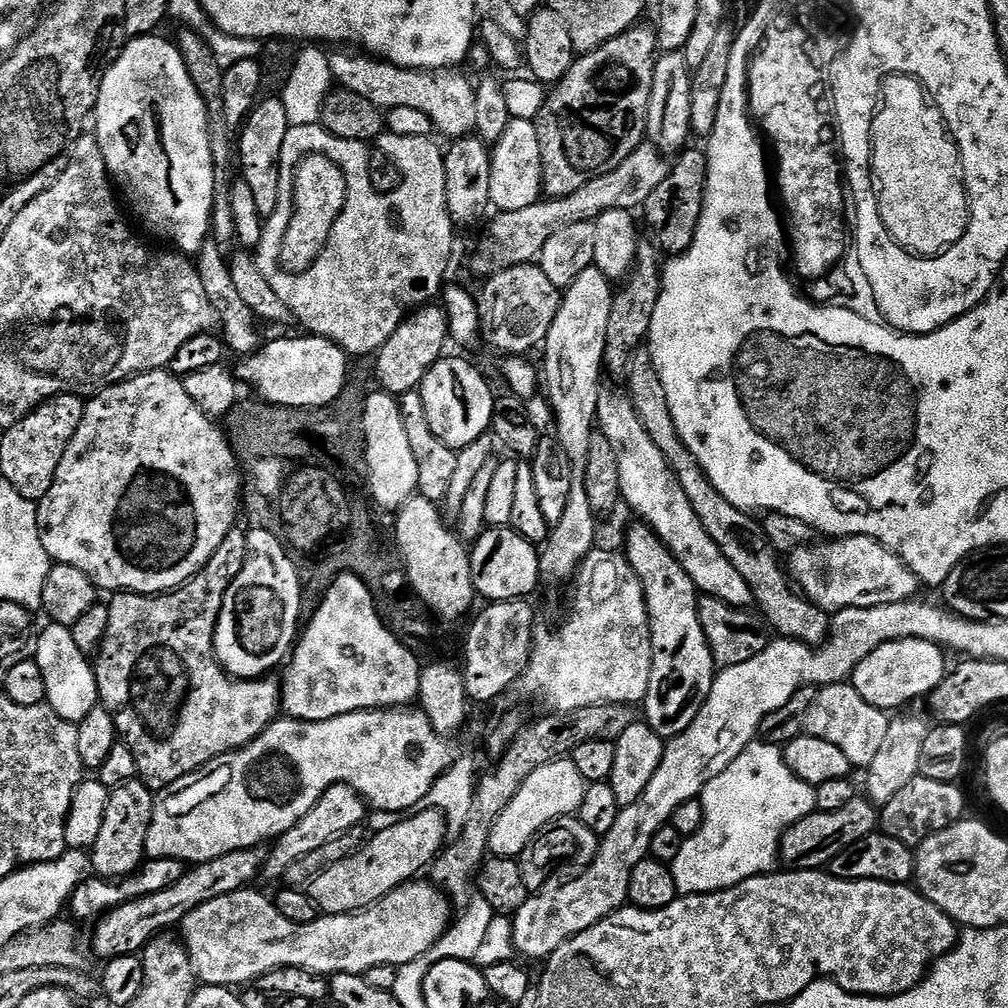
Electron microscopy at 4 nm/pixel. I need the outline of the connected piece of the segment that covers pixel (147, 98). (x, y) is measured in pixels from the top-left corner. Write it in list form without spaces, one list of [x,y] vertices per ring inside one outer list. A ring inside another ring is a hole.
[[[157,38],[129,39],[127,41],[128,45],[126,45],[125,48],[121,50],[120,57],[118,57],[117,60],[109,66],[108,73],[106,73],[105,76],[102,76],[102,79],[100,80],[100,93],[98,93],[96,96],[96,106],[94,109],[94,121],[96,120],[96,129],[94,129],[94,135],[96,141],[98,142],[98,146],[102,150],[102,158],[106,162],[106,166],[108,167],[111,179],[118,185],[119,191],[122,193],[122,196],[122,191],[124,191],[124,196],[129,200],[130,203],[132,203],[132,208],[134,211],[136,211],[137,218],[140,219],[141,222],[144,223],[145,226],[148,227],[154,235],[161,236],[161,238],[164,240],[169,240],[169,242],[172,243],[169,245],[171,245],[171,247],[175,249],[175,251],[181,254],[196,254],[200,251],[201,248],[204,247],[205,241],[209,239],[210,225],[212,222],[212,203],[214,202],[214,198],[216,197],[216,167],[212,165],[212,140],[208,136],[208,108],[205,107],[204,100],[201,99],[200,95],[198,94],[198,90],[194,86],[194,82],[192,81],[192,79],[190,78],[190,74],[186,70],[186,62],[182,58],[182,54],[176,48],[175,43],[168,41],[167,44],[167,42],[164,40],[156,39]]]

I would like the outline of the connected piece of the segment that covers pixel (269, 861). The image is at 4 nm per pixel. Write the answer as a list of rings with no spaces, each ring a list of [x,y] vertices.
[[[345,784],[330,786],[330,790],[322,794],[318,806],[314,806],[314,810],[310,810],[310,814],[306,814],[306,818],[302,818],[298,826],[286,830],[286,834],[275,841],[276,849],[270,854],[268,852],[264,861],[263,879],[283,881],[286,870],[290,870],[294,862],[299,862],[302,858],[306,858],[306,854],[326,846],[326,842],[334,842],[334,838],[342,838],[342,834],[361,827],[365,823],[364,812],[366,813],[366,805],[363,798],[350,786]]]

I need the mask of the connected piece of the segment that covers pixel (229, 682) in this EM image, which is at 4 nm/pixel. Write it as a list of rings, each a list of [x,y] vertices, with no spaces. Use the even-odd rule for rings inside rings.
[[[230,531],[204,569],[176,591],[158,596],[118,592],[108,604],[106,634],[94,660],[99,703],[112,713],[119,739],[134,754],[138,779],[148,788],[166,790],[178,778],[228,752],[237,752],[254,742],[281,715],[279,679],[238,680],[229,676],[216,659],[216,620],[226,590],[238,578],[247,557],[247,535]]]

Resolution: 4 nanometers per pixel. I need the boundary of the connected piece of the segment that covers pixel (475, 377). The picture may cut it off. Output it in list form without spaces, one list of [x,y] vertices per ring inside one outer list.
[[[445,355],[425,374],[418,391],[426,406],[430,430],[434,430],[434,434],[447,448],[459,450],[470,446],[470,442],[491,429],[496,400],[492,396],[491,386],[470,361],[460,356]]]

